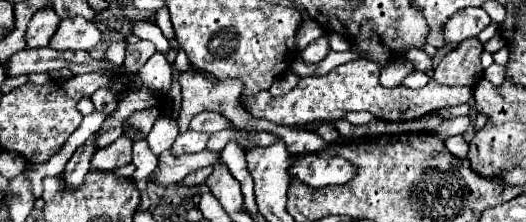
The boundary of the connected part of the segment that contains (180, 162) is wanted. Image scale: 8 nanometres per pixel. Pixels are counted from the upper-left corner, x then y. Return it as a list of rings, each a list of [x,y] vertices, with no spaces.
[[[203,149],[201,153],[195,153],[195,155],[183,155],[183,157],[173,157],[171,151],[165,151],[159,155],[155,181],[165,183],[165,185],[183,181],[187,175],[195,173],[201,167],[213,165],[219,159],[221,159],[221,151],[209,151],[209,149]]]

